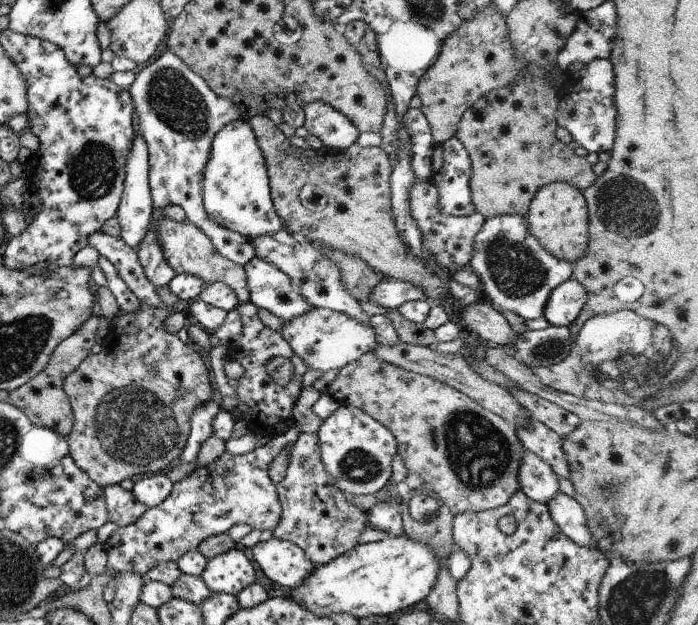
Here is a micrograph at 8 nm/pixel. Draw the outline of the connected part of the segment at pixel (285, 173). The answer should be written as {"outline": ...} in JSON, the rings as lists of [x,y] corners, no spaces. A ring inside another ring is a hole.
{"outline":[[[255,114],[255,116],[249,118],[247,124],[253,131],[257,146],[265,160],[273,208],[288,233],[300,239],[305,239],[308,243],[317,244],[321,242],[321,244],[325,244],[333,250],[341,250],[343,254],[357,256],[371,270],[375,270],[383,278],[403,280],[403,282],[409,282],[409,284],[417,286],[429,302],[441,303],[450,314],[453,302],[447,294],[449,290],[444,275],[438,273],[430,262],[419,262],[417,258],[411,258],[409,252],[405,250],[405,244],[401,242],[401,238],[397,234],[397,228],[393,226],[388,181],[392,168],[387,153],[383,152],[380,146],[358,147],[356,143],[353,143],[343,150],[323,146],[320,149],[305,149],[292,145],[289,139],[281,133],[281,130],[277,129],[277,125],[265,115]],[[303,186],[319,186],[327,192],[327,202],[325,202],[323,210],[309,210],[301,204],[299,191]]]}

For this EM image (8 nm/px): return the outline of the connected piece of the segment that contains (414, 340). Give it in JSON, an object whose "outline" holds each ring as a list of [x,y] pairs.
{"outline":[[[385,309],[385,316],[391,321],[400,343],[413,346],[434,346],[434,334],[432,330],[425,328],[423,324],[409,322],[396,309]]]}

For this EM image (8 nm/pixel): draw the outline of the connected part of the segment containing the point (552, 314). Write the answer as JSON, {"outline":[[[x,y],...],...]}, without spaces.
{"outline":[[[571,276],[549,293],[543,318],[552,327],[568,327],[581,312],[585,301],[583,287]]]}

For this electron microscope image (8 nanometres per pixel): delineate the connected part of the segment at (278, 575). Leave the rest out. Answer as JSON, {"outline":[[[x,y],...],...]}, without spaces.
{"outline":[[[271,537],[251,547],[251,558],[266,578],[285,586],[297,588],[309,576],[314,565],[305,558],[305,553],[292,542]]]}

